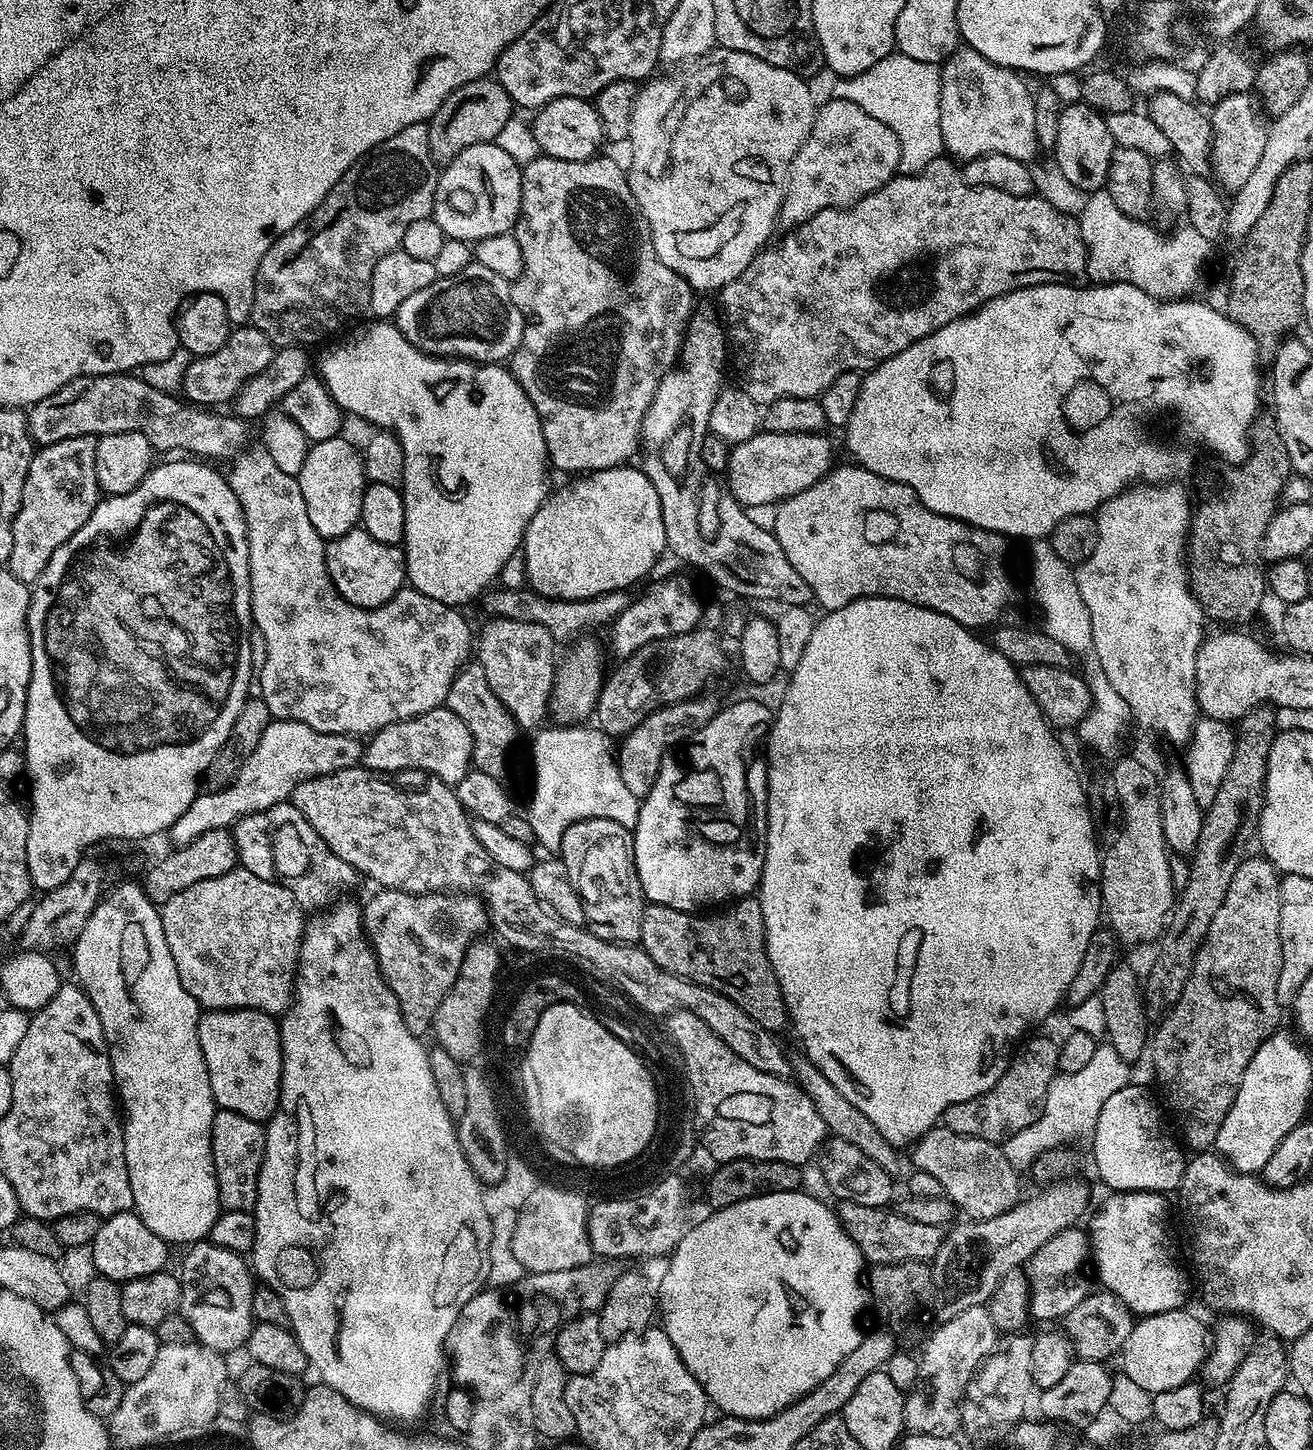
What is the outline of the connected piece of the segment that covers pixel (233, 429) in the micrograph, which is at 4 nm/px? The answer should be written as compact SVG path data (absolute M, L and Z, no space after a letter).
M115 372L105 376L79 376L70 382L66 382L66 386L62 386L54 394L42 398L42 402L33 404L27 409L28 434L37 445L43 446L79 436L99 438L110 434L137 432L150 442L150 446L157 453L193 454L198 458L212 458L208 456L232 458L245 447L244 428L246 428L246 424L239 416L235 414L219 416L216 413L219 411L209 410L204 406L193 406L181 399L179 395L177 396L171 396L168 390L156 384L147 384L143 378L136 374Z

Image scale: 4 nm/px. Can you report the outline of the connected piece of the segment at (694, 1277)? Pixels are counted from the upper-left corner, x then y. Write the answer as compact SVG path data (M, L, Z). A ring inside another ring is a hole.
M804 1191L762 1194L758 1198L734 1202L734 1206L709 1211L709 1216L698 1221L693 1228L691 1225L672 1249L666 1260L668 1269L660 1280L660 1288L658 1284L658 1312L664 1315L662 1327L674 1350L678 1350L686 1370L690 1370L690 1374L694 1374L694 1378L706 1390L728 1388L728 1400L736 1404L734 1415L740 1420L769 1420L779 1412L786 1411L791 1404L797 1404L802 1397L810 1394L810 1390L826 1382L826 1378L830 1378L838 1366L842 1366L842 1358L858 1347L862 1335L860 1311L866 1308L866 1288L862 1283L860 1267L865 1267L866 1261L860 1254L860 1248L840 1225L835 1211L827 1208L818 1197Z

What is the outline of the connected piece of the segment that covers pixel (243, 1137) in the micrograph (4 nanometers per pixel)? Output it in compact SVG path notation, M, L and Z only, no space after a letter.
M220 1108L212 1123L212 1165L216 1171L223 1211L252 1212L258 1198L258 1174L264 1161L265 1125L237 1112Z

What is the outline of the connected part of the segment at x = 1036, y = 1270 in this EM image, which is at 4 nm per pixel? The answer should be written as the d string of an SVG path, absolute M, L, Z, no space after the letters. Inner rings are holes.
M1080 1226L1062 1230L1027 1261L1028 1273L1028 1310L1033 1321L1056 1320L1063 1321L1064 1317L1078 1306L1090 1294L1088 1280L1084 1277L1084 1263L1089 1263L1089 1233Z

